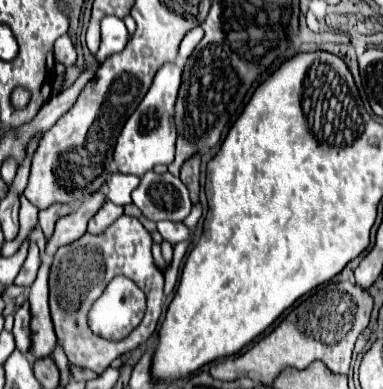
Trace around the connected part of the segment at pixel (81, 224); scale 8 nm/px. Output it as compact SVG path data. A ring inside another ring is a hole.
M96 192L92 194L90 198L86 198L82 202L82 206L74 212L74 214L68 214L64 218L60 218L56 222L56 230L54 230L54 236L48 240L46 244L46 252L50 256L54 256L54 252L60 248L60 246L66 246L66 244L72 244L74 240L78 240L80 236L84 236L86 232L86 224L88 220L100 210L100 206L106 202L106 196L102 192Z

